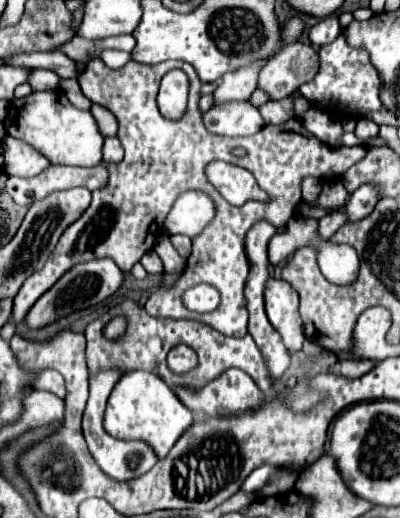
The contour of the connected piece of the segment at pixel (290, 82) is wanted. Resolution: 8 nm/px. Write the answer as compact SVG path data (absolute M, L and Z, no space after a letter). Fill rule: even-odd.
M289 44L275 54L259 74L259 88L265 90L271 100L281 100L299 90L309 78L319 72L319 54L309 44Z

